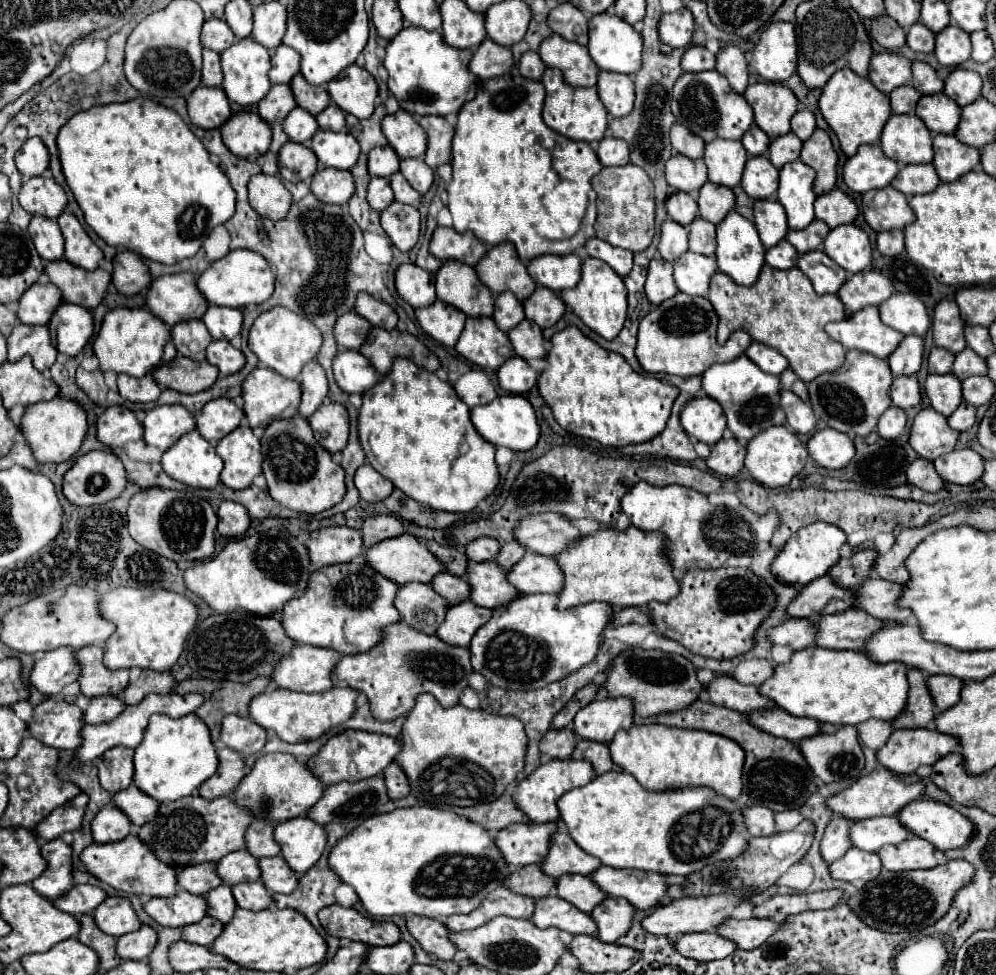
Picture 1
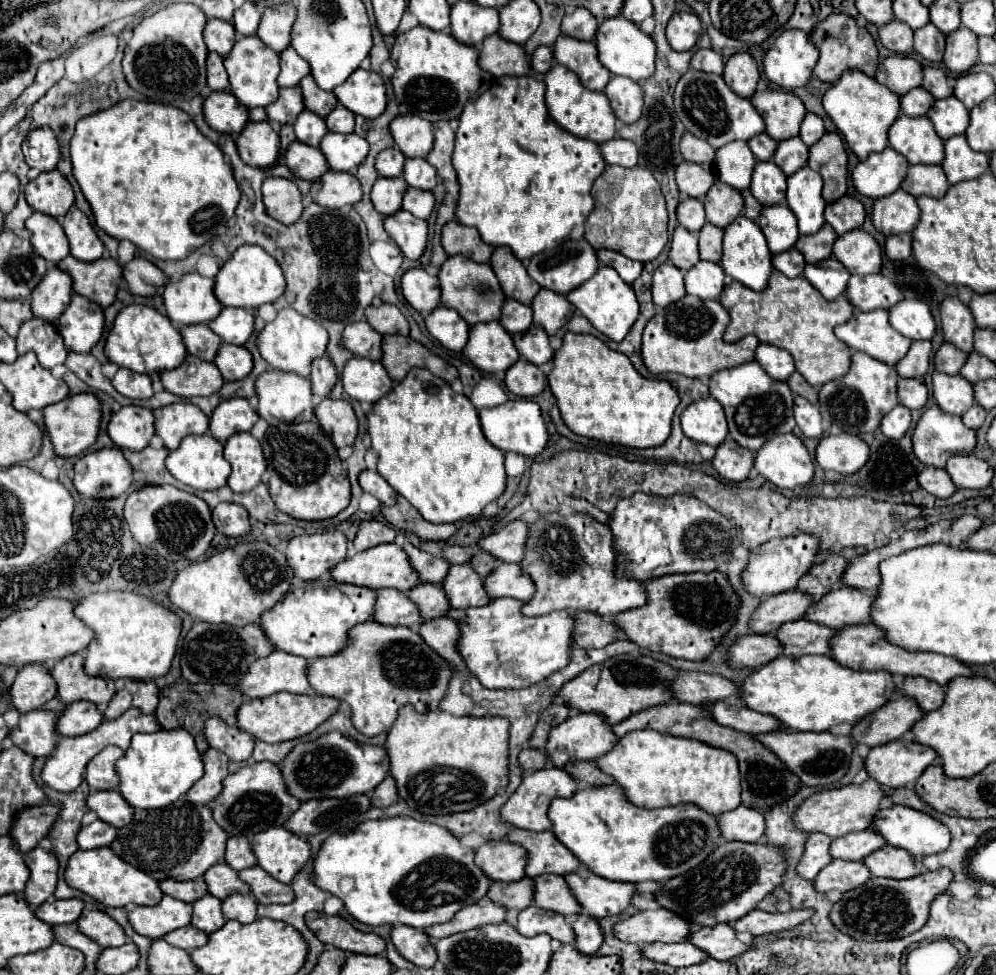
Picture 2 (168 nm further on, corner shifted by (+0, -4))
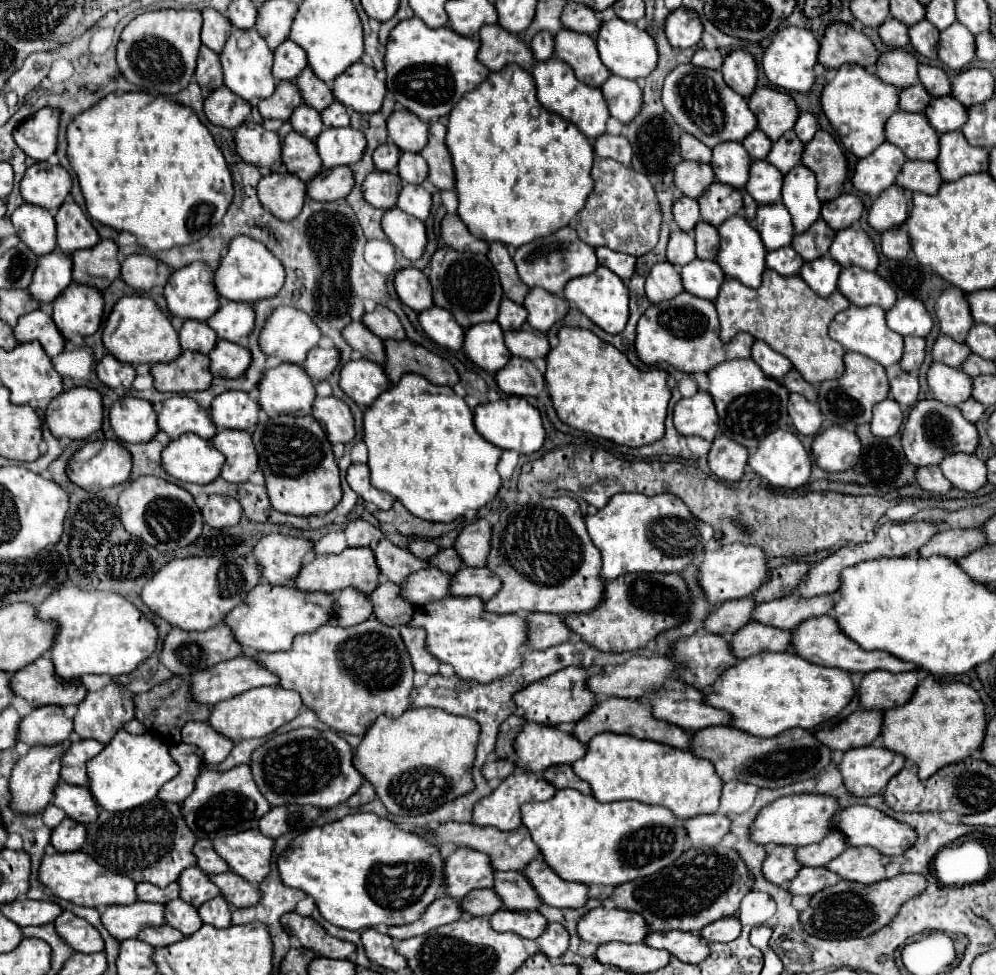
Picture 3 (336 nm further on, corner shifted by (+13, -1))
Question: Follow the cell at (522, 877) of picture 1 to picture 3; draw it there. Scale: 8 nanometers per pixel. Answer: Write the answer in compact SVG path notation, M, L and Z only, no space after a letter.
M475 889L473 893L469 893L469 897L465 897L459 903L459 907L473 917L489 917L497 909L501 909L501 901L497 901L493 889L481 889L481 891Z

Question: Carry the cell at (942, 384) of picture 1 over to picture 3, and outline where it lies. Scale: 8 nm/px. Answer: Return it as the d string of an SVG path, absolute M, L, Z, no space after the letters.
M933 363L927 373L929 389L933 391L935 399L945 405L961 405L971 397L973 381L961 369L949 367L945 363Z

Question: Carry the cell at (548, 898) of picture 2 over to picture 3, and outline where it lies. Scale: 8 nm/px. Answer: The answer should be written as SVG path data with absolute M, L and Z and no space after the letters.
M497 871L493 891L511 911L533 911L541 905L539 897L535 897L535 889L529 885L523 873L519 871Z

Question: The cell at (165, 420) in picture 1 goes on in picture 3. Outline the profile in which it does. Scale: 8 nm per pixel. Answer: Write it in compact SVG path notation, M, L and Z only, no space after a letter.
M175 395L163 403L159 413L159 429L177 439L183 433L195 433L203 439L211 439L217 433L207 409L203 409L191 397Z

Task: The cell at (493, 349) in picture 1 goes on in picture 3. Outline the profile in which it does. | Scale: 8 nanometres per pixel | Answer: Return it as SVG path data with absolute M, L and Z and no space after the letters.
M495 321L473 325L473 329L465 333L463 349L475 365L493 373L503 369L511 359L511 353L503 343L503 329Z

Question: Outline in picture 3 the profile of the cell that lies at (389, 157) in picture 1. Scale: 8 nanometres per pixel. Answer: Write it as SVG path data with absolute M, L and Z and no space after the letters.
M385 143L385 145L379 145L373 153L373 161L375 161L375 167L379 171L395 171L397 169L397 163L399 163L399 147L395 143Z

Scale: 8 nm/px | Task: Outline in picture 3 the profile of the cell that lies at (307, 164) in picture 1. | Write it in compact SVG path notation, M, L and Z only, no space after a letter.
M295 131L283 139L283 165L301 181L311 181L323 169L317 145Z

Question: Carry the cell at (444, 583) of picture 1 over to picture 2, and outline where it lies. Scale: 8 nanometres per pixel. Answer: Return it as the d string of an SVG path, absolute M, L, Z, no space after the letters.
M430 582L418 584L418 588L412 588L408 596L418 604L424 620L446 616L450 610L446 592L440 584L430 584Z

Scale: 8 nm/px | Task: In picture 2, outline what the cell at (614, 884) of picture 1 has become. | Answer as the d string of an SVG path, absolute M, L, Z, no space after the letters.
M586 866L578 868L578 872L572 872L564 878L566 878L570 890L574 892L576 900L582 904L582 908L594 918L606 918L606 916L622 914L626 908L632 906L632 898L636 896L636 886L634 884L630 884L630 882L610 882L610 880L586 870Z

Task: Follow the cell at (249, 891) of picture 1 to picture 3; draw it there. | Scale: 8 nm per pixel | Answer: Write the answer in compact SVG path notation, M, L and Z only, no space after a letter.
M217 895L217 897L211 899L211 901L207 901L207 903L201 905L197 911L199 911L199 917L201 917L203 923L213 925L213 927L217 927L217 929L229 927L229 913L231 913L231 911L229 911L227 901L225 901L221 895Z

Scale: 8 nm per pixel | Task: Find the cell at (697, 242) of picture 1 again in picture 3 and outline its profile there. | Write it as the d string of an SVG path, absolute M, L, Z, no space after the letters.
M699 221L695 227L695 241L697 241L697 257L699 259L715 259L719 251L719 233L717 227Z

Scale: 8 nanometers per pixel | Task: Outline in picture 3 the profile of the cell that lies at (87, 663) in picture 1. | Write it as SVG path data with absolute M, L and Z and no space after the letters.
M39 657L25 669L19 669L11 675L9 687L13 695L25 699L31 707L79 705L87 695L85 687L57 677L49 657Z

